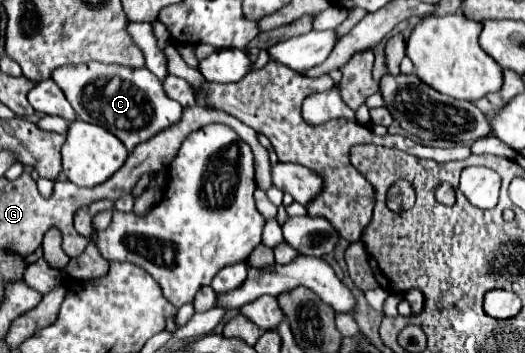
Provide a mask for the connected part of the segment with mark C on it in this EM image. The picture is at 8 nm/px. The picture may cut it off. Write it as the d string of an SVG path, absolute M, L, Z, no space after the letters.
M90 61L84 65L62 65L56 69L56 73L52 73L50 79L62 87L80 121L108 129L124 143L128 151L164 131L168 125L174 125L184 111L178 101L166 97L162 81L146 67L128 69L124 65L104 65L100 61Z

